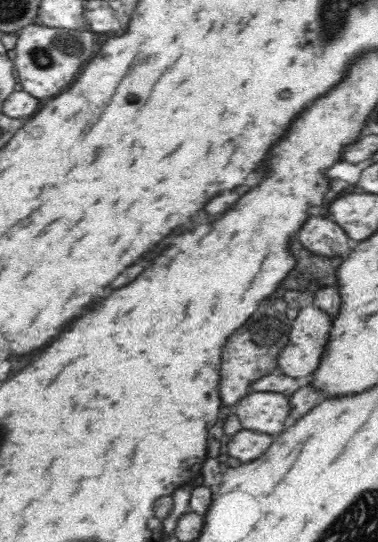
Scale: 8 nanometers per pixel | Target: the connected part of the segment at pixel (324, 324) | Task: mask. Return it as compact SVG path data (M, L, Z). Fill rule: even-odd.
M302 307L298 317L292 323L290 345L284 355L280 355L278 371L292 377L308 377L312 375L326 353L326 345L330 343L330 331L334 325L334 317L328 315L320 307Z

